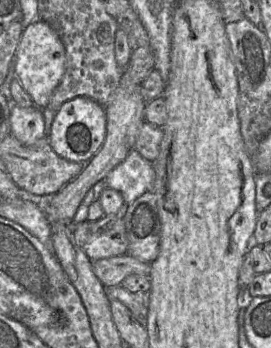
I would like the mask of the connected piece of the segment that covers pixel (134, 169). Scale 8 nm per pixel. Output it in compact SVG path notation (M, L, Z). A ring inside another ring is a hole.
M133 150L104 180L97 182L90 188L73 220L79 223L87 220L89 206L99 199L105 187L120 192L125 204L129 205L144 193L152 191L154 181L155 171L152 164L136 150Z

